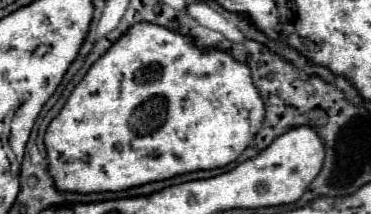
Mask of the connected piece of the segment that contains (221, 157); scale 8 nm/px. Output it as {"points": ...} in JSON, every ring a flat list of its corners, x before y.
{"points":[[139,22,133,24,85,74,85,78,75,86,69,100,65,102,59,116,49,124,45,132,45,146,47,146,47,160,49,160,49,174,53,176,57,188,61,192,105,192,105,190,125,190,131,186,141,186,155,180,173,178,183,172,193,170,211,170,219,166,227,166,233,160,237,160,243,150,251,144,255,134,261,130,265,120,265,104,259,96,257,86,251,78,251,68,245,62,235,60,229,52,217,50,217,48,199,48,195,46,193,36,173,32,165,26,157,26,151,22]]}

